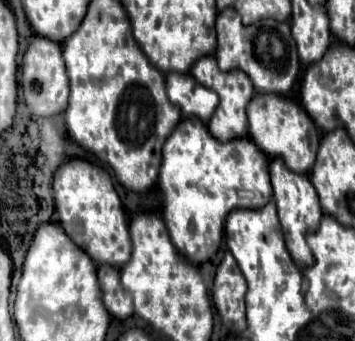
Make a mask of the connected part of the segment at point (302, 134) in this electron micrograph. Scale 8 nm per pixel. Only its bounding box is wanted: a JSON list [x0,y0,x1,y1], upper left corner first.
[246,93,320,175]

